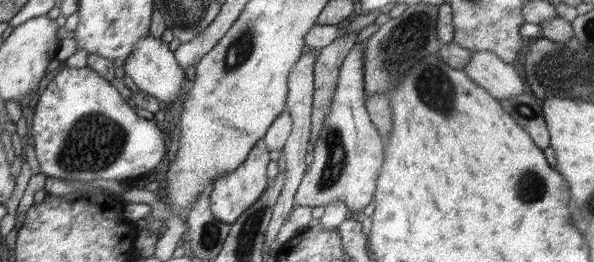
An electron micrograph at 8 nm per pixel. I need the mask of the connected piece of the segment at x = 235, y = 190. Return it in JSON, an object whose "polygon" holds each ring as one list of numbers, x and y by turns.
{"polygon":[[260,139,255,144,255,148,247,156,247,160,243,162,236,170,226,174,220,174,211,184,211,209,214,216,222,222,232,224,242,216,244,210,255,204,262,196,264,189,269,185,268,176,266,176,266,166,270,162,268,156,267,143]]}

